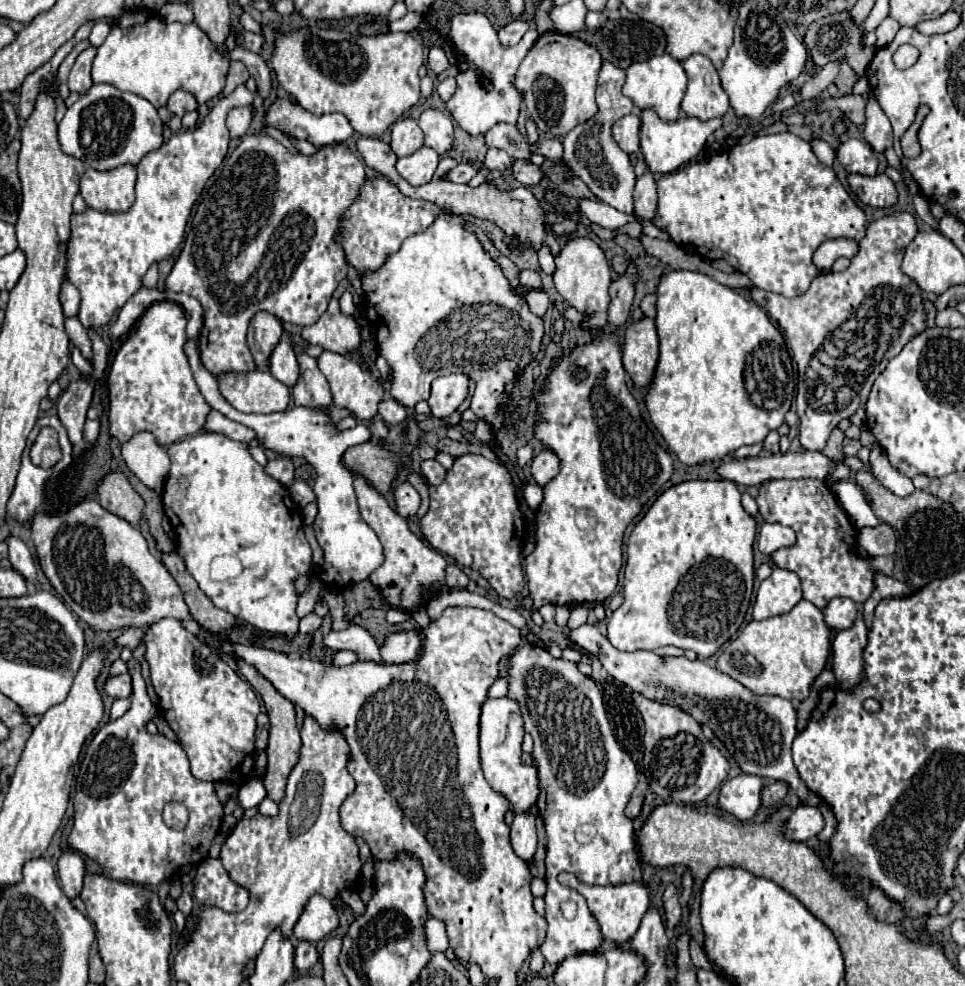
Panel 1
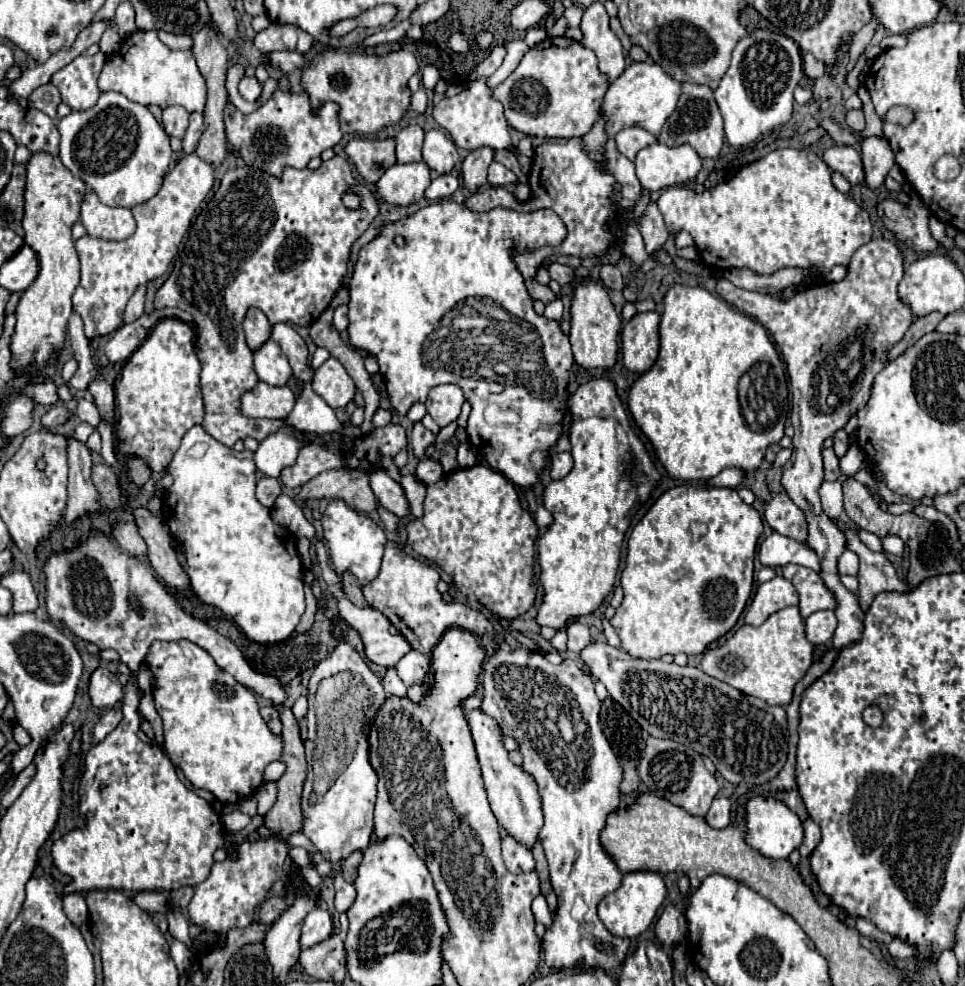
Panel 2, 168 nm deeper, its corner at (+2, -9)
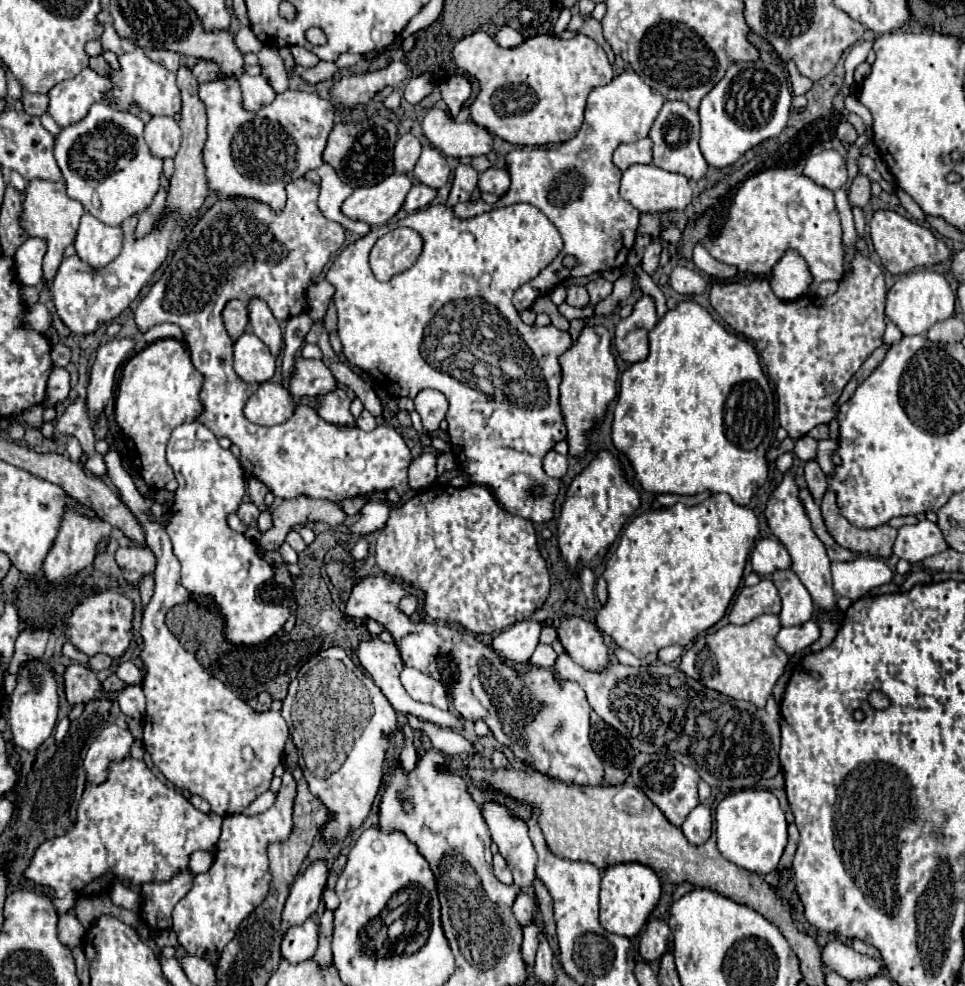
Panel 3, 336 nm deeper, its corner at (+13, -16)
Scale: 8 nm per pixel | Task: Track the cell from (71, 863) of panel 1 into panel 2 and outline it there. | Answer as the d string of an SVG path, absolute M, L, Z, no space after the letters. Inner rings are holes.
M75 893L75 895L65 895L65 897L63 897L63 909L65 909L65 915L69 917L69 921L71 921L75 927L81 927L81 925L89 919L85 897L81 897L79 893Z

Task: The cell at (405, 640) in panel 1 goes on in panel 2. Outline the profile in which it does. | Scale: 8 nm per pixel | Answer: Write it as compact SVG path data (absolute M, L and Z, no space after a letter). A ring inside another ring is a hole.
M409 651L397 665L397 675L401 681L411 687L411 685L425 685L427 675L431 673L431 661L427 655L421 655L419 651Z

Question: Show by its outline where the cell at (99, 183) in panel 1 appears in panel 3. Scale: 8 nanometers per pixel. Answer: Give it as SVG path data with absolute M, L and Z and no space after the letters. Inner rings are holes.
M84 212L74 240L76 254L92 268L102 268L112 262L122 250L122 228L106 226L90 212Z

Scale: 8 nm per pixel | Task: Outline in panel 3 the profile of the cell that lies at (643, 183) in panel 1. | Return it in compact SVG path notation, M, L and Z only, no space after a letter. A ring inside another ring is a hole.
M650 242L644 248L644 256L642 256L642 270L644 272L648 272L648 274L656 272L658 260L660 260L660 252L662 252L662 246L658 242Z

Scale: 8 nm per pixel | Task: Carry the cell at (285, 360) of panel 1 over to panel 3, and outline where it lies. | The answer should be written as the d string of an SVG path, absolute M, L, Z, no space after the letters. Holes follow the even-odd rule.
M246 332L234 342L234 370L248 384L264 384L274 376L276 360L252 332Z

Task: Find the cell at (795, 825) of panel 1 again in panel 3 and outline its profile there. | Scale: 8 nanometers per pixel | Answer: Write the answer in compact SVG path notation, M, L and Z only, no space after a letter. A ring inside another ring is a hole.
M740 790L726 796L716 808L718 850L724 858L754 874L768 874L778 866L786 848L786 818L778 798L770 790Z

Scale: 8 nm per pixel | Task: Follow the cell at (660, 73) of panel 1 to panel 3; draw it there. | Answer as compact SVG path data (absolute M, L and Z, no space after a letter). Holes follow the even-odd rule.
M626 70L610 84L590 92L584 124L572 140L560 144L560 148L516 148L514 152L506 154L512 184L496 204L468 200L452 208L458 218L474 218L492 210L494 206L502 208L528 202L542 210L546 218L558 228L564 248L550 266L546 266L536 278L522 284L514 292L514 306L518 310L528 310L538 296L548 294L560 280L570 276L590 276L594 272L624 266L636 238L640 212L620 198L618 188L622 174L618 174L618 168L616 174L612 174L612 152L622 142L636 142L648 136L648 130L654 124L662 104L664 96L660 96L660 92L644 84L636 72ZM568 258L574 258L574 266L564 264Z

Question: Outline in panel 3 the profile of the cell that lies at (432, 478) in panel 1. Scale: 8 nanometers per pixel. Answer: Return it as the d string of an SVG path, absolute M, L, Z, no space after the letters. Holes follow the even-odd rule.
M430 452L420 454L408 468L408 484L412 490L424 490L436 480L436 456Z

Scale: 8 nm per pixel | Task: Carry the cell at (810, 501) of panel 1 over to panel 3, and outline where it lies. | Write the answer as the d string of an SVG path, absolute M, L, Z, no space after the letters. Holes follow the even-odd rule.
M792 570L774 572L772 582L776 584L782 598L782 612L778 614L782 626L798 626L814 616L812 598Z

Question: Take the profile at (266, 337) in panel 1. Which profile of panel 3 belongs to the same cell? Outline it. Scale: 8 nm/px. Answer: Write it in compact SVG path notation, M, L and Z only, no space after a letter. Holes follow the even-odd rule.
M230 300L222 312L226 330L230 338L236 342L248 328L248 308L240 300Z

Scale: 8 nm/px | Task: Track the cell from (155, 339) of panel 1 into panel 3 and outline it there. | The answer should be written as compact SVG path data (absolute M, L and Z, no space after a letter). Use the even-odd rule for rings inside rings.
M164 338L134 354L122 368L116 390L116 422L122 428L124 442L140 468L142 478L154 490L164 488L172 478L172 468L166 462L164 450L172 430L180 424L194 422L202 408L198 392L202 386L200 372L192 366L190 354L180 340Z

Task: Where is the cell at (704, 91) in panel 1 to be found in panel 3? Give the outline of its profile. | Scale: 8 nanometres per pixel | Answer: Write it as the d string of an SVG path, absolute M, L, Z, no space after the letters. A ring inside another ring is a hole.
M666 100L658 118L654 120L652 128L650 128L650 140L654 142L654 164L670 170L670 172L678 172L684 174L690 180L698 180L706 174L708 164L704 164L704 156L700 152L698 140L700 140L700 116L698 110L690 108L688 104L684 104L682 100Z

